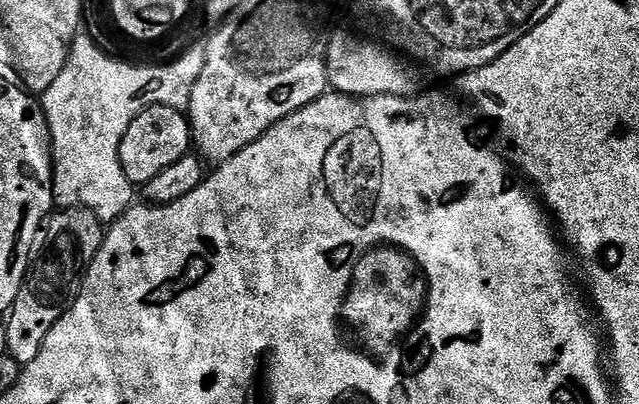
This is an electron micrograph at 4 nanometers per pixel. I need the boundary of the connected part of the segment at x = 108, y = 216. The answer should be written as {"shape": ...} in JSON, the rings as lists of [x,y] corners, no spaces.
{"shape":[[[86,32],[79,33],[70,48],[64,72],[56,76],[52,88],[40,95],[50,129],[55,207],[91,210],[104,224],[113,224],[131,209],[136,202],[136,187],[124,176],[120,160],[124,132],[150,106],[171,106],[185,111],[205,59],[205,45],[199,44],[167,66],[133,66],[109,58]]]}

